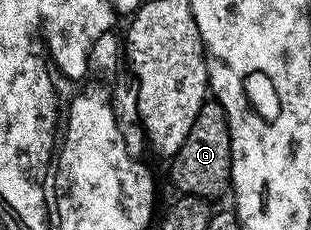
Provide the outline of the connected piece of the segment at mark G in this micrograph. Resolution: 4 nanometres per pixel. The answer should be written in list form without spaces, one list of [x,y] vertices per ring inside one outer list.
[[[205,101],[202,109],[198,109],[198,117],[194,117],[194,125],[190,125],[186,141],[182,141],[182,149],[171,156],[170,163],[172,183],[180,190],[181,196],[193,195],[215,201],[229,194],[232,186],[232,142],[228,118],[220,103]]]

